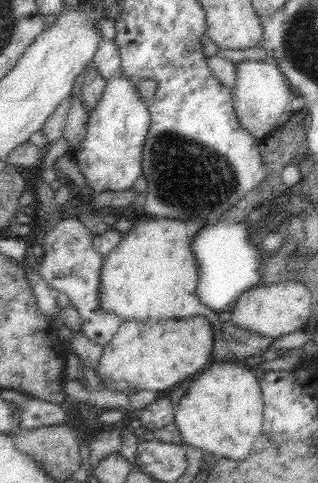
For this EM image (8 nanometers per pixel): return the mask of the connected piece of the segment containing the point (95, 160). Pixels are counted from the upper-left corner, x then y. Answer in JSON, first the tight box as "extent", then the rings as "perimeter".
{"extent":[74,71,150,193],"perimeter":[[[119,71],[106,81],[104,93],[101,94],[100,102],[90,113],[86,125],[86,134],[81,147],[74,153],[74,159],[83,172],[87,184],[95,190],[95,193],[105,191],[125,191],[131,190],[141,173],[141,149],[145,143],[145,135],[150,126],[149,104],[141,102],[137,98],[135,90],[135,80],[123,76]]]}

